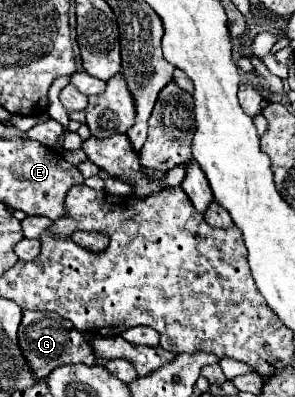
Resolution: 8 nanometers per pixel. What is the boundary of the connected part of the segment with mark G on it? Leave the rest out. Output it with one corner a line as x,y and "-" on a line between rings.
24,311
18,327
18,345
28,367
32,369
32,375
40,379
46,379
50,371
54,371
60,365
94,365
96,361
94,351
92,347
88,347
88,341
82,337
82,333
68,319
52,311

